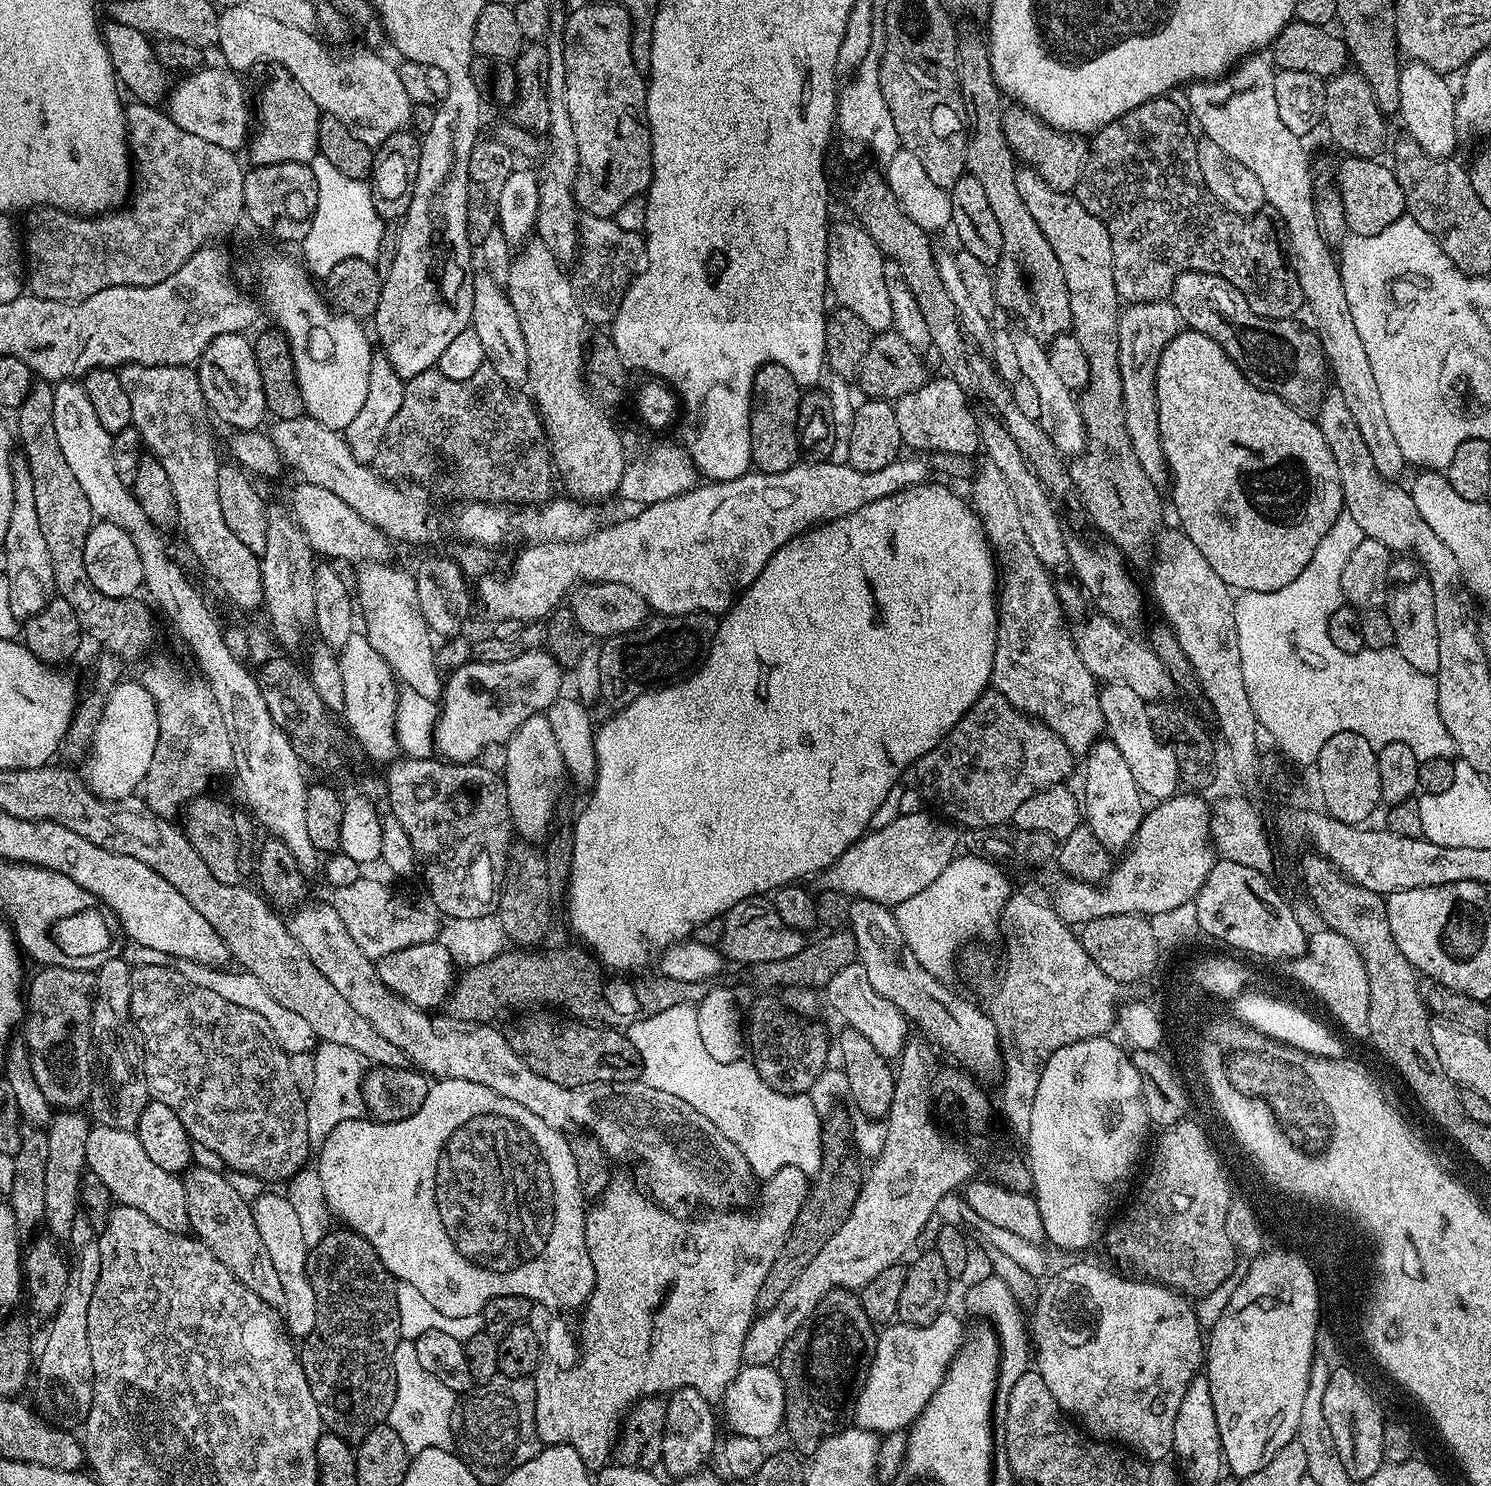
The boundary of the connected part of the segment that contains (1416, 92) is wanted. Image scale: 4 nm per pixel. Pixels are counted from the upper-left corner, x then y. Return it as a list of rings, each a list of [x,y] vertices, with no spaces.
[[[1408,62],[1400,70],[1400,110],[1399,119],[1404,119],[1403,131],[1439,160],[1451,157],[1456,148],[1456,98],[1457,93],[1447,84],[1445,77],[1430,66]]]

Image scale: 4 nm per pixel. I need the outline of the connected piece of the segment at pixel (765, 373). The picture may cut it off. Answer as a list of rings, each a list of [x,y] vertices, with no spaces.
[[[763,364],[754,374],[750,418],[750,446],[753,465],[761,472],[778,474],[790,470],[801,459],[798,442],[798,414],[801,386],[781,364]]]

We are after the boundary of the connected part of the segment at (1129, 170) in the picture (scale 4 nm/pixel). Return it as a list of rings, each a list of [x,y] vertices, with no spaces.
[[[1172,98],[1148,100],[1142,106],[1138,106],[1126,114],[1122,114],[1117,120],[1110,121],[1105,128],[1095,133],[1090,140],[1088,157],[1084,163],[1084,169],[1074,189],[1074,194],[1078,198],[1078,202],[1082,202],[1082,206],[1086,206],[1086,210],[1090,210],[1090,214],[1099,216],[1100,221],[1104,223],[1106,230],[1110,234],[1112,265],[1114,266],[1114,286],[1116,287],[1117,296],[1124,302],[1163,300],[1171,293],[1172,284],[1176,281],[1176,277],[1180,273],[1205,272],[1206,274],[1220,276],[1226,282],[1230,282],[1230,286],[1237,288],[1242,294],[1242,298],[1246,298],[1248,308],[1254,310],[1254,314],[1258,314],[1262,318],[1270,318],[1271,320],[1286,320],[1295,317],[1297,315],[1295,312],[1299,308],[1303,309],[1305,302],[1304,297],[1300,295],[1296,272],[1292,269],[1289,257],[1286,255],[1286,244],[1282,239],[1282,225],[1279,216],[1271,210],[1261,210],[1255,216],[1247,218],[1238,216],[1234,212],[1229,212],[1224,205],[1218,203],[1209,194],[1208,189],[1203,185],[1204,179],[1198,166],[1198,154],[1196,153],[1197,137],[1195,135],[1192,136],[1191,130],[1188,129],[1188,124],[1190,125],[1189,117],[1181,105],[1180,109],[1174,101],[1168,99]]]

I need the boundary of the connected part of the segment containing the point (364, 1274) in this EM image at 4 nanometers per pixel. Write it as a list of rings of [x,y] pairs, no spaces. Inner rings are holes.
[[[344,1226],[337,1229],[337,1232],[329,1230],[322,1242],[308,1249],[304,1272],[310,1278],[310,1286],[314,1286],[316,1317],[314,1330],[310,1330],[298,1355],[306,1382],[310,1382],[310,1394],[314,1394],[314,1402],[318,1402],[321,1425],[346,1443],[359,1446],[370,1430],[387,1421],[394,1406],[394,1350],[402,1339],[398,1322],[398,1281],[386,1270],[382,1258],[378,1258],[374,1246],[370,1246],[366,1238]]]

